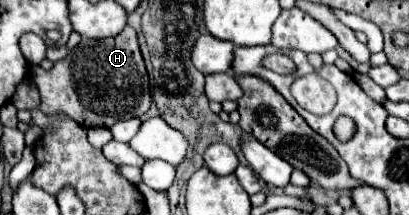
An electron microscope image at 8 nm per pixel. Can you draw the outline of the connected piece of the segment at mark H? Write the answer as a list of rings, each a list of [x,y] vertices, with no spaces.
[[[127,26],[115,38],[103,38],[103,40],[83,38],[49,72],[43,70],[41,66],[31,66],[31,78],[41,92],[39,110],[43,114],[51,116],[63,112],[83,128],[93,126],[111,128],[119,120],[143,116],[151,106],[149,74],[143,62],[143,54],[139,50],[137,32],[131,26]]]

